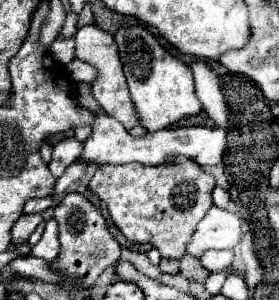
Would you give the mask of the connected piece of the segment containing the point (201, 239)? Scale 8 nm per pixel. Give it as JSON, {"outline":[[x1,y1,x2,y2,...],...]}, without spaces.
{"outline":[[210,209,208,215,198,223,186,251,200,257,208,249,232,249,240,241,240,217,232,211]]}

